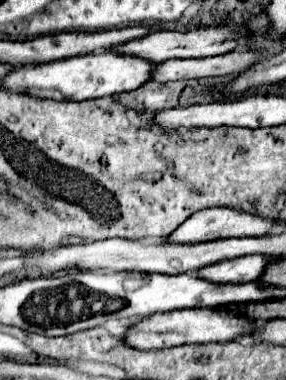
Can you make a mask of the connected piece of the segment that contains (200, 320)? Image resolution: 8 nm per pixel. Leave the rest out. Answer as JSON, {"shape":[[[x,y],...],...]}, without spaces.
{"shape":[[[186,308],[182,312],[166,312],[166,314],[154,314],[142,318],[122,334],[122,342],[136,350],[160,350],[160,348],[172,348],[182,344],[204,344],[204,342],[230,342],[230,340],[250,336],[254,326],[256,326],[254,320],[236,316],[234,312],[228,310]]]}

